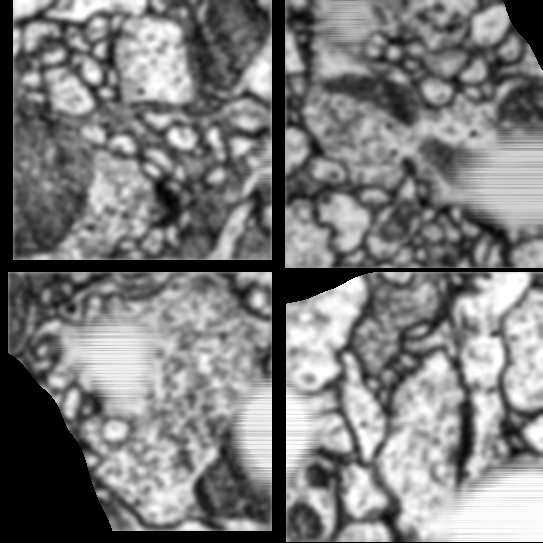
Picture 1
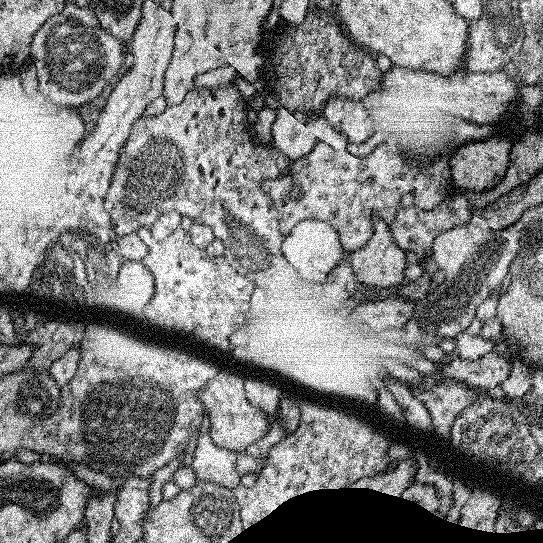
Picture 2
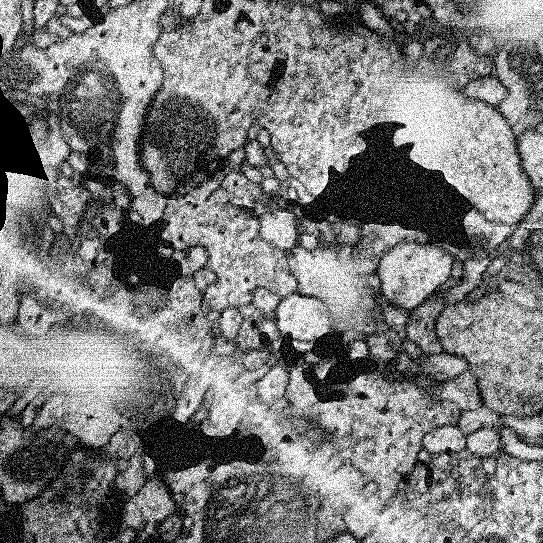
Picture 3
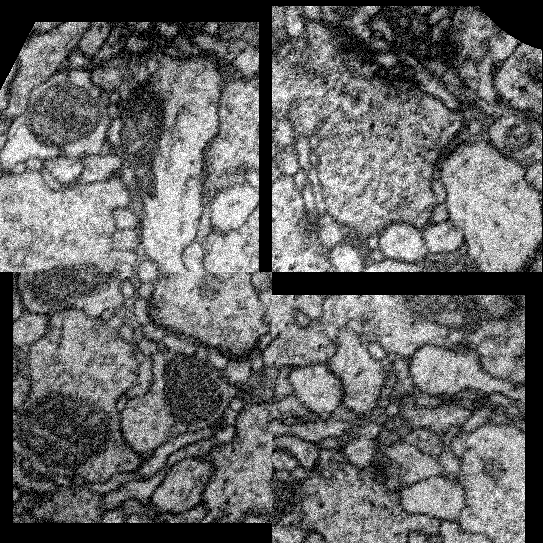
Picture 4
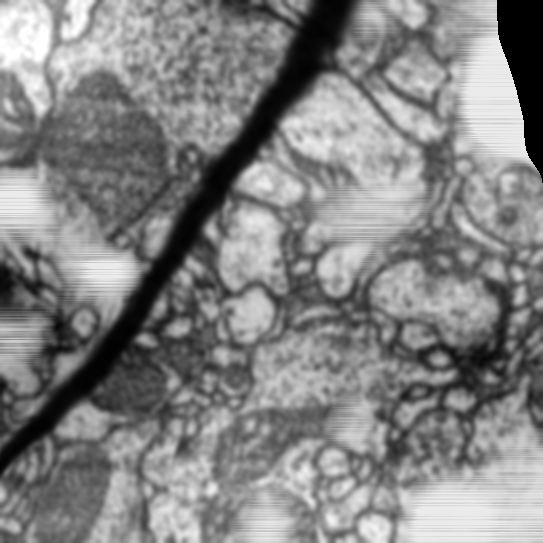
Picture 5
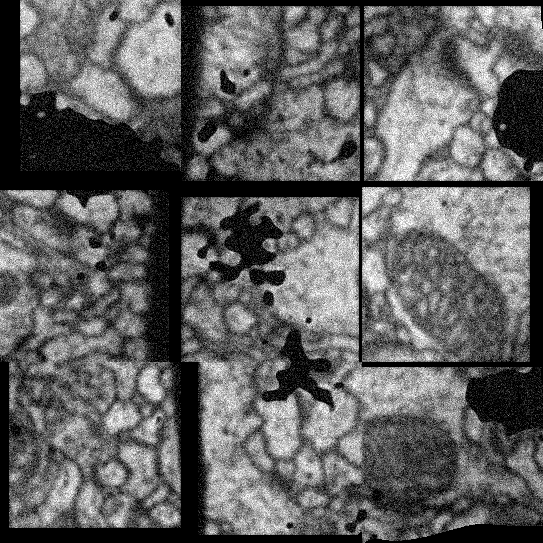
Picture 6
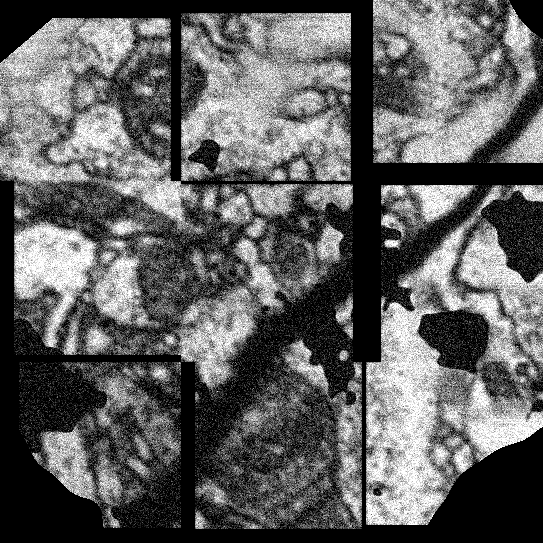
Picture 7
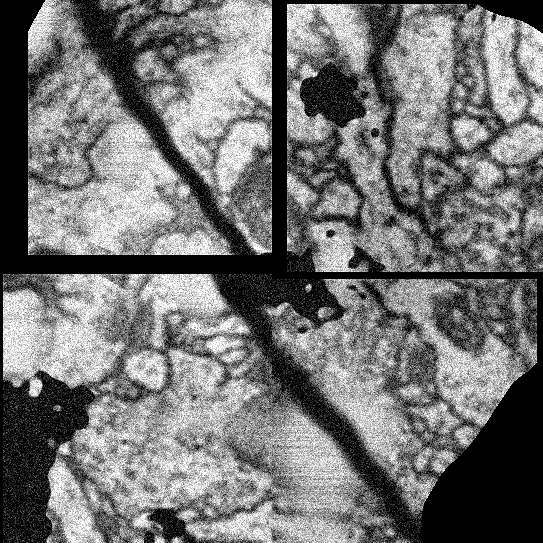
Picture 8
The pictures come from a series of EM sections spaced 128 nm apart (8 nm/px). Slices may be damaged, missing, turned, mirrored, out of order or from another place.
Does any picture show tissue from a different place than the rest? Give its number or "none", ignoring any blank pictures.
none

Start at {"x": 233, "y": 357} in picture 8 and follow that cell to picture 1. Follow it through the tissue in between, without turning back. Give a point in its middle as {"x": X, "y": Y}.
{"x": 97, "y": 135}

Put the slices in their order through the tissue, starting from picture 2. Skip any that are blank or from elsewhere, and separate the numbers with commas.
2, 6, 4, 3, 5, 1, 7, 8

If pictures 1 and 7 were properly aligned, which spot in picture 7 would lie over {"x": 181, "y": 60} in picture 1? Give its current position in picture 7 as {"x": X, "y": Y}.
{"x": 186, "y": 314}

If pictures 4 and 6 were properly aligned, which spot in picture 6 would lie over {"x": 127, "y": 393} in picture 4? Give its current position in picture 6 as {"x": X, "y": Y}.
{"x": 362, "y": 394}

